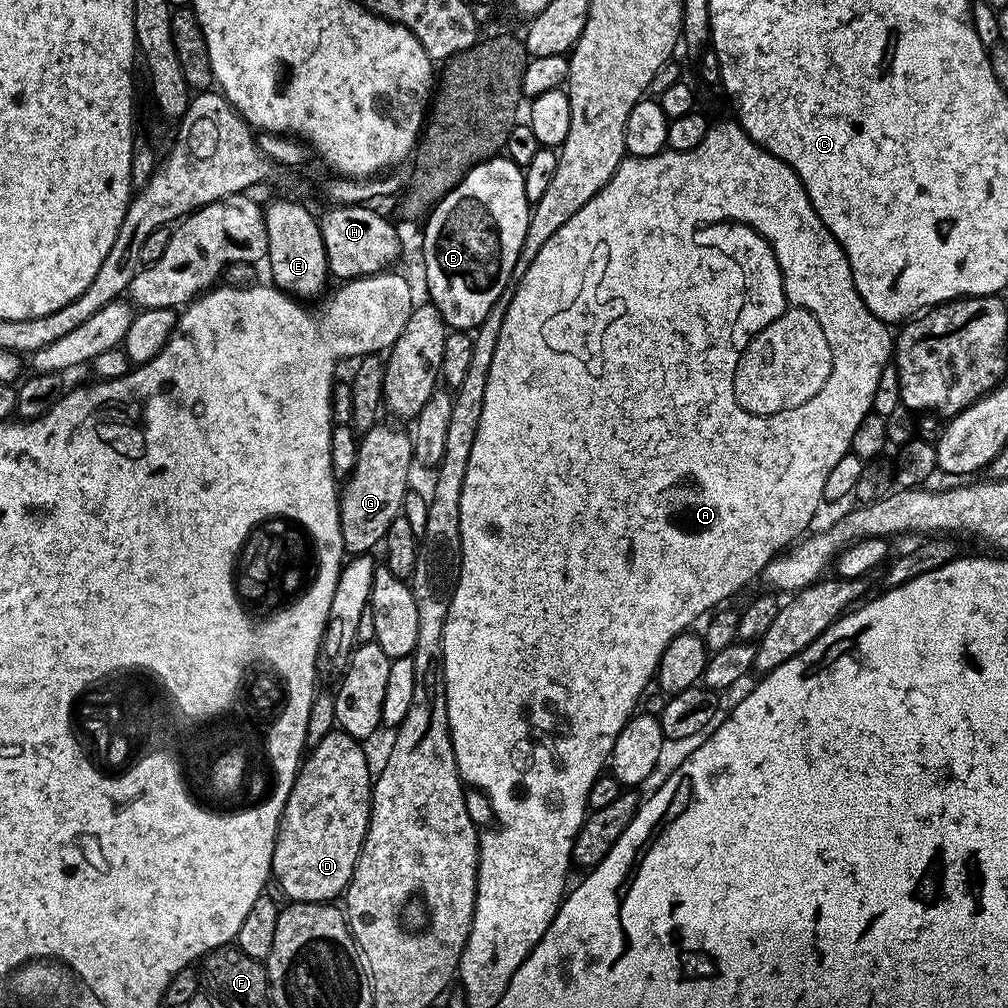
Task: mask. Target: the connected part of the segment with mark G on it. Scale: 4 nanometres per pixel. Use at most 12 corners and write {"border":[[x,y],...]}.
{"border":[[377,422],[343,481],[342,542],[368,554],[401,515],[412,438]]}

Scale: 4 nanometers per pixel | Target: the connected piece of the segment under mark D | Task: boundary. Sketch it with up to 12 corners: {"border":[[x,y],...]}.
{"border":[[326,734],[280,815],[289,901],[348,887],[372,813],[361,741]]}

